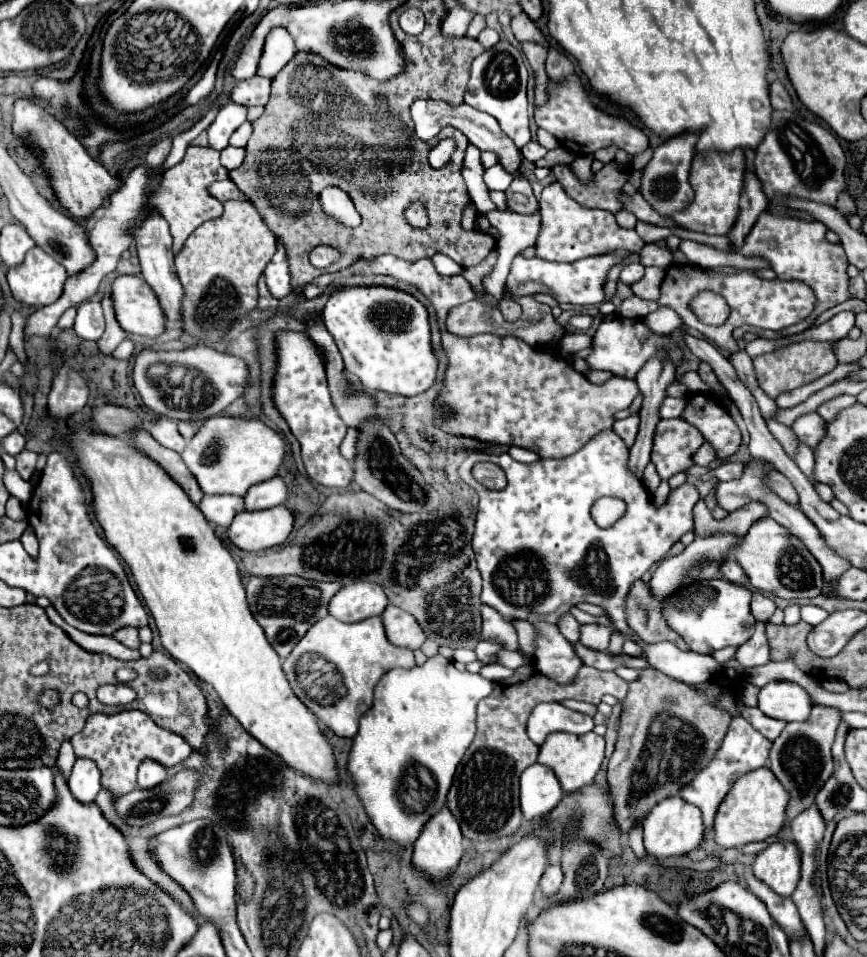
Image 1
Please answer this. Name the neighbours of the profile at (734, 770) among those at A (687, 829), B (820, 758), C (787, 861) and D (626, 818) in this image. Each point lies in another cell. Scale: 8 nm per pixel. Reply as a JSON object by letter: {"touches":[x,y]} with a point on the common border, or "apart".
{"A":{"touches":[698,810]},"B":{"touches":[768,753]},"C":"apart","D":{"touches":[710,761]}}

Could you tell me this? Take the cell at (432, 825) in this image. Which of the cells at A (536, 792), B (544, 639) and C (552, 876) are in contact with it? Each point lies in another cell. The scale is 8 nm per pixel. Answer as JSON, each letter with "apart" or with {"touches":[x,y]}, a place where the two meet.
{"A":"apart","B":"apart","C":"apart"}

